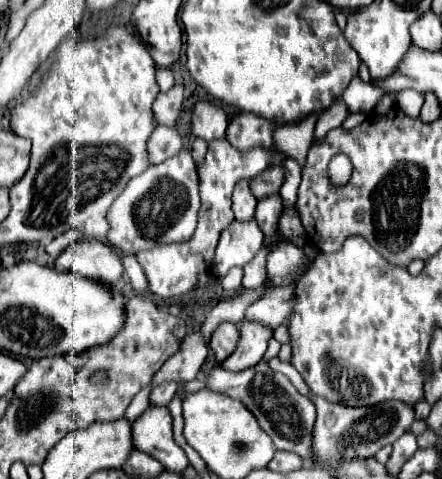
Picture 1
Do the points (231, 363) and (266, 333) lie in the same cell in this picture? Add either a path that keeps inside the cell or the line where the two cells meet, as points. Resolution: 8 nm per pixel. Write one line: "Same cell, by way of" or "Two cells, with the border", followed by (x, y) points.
Same cell, by way of (239, 363)

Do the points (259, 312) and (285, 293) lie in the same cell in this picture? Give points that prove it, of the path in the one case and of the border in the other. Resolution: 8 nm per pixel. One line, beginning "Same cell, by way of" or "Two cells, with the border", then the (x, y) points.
Same cell, by way of (271, 302)

